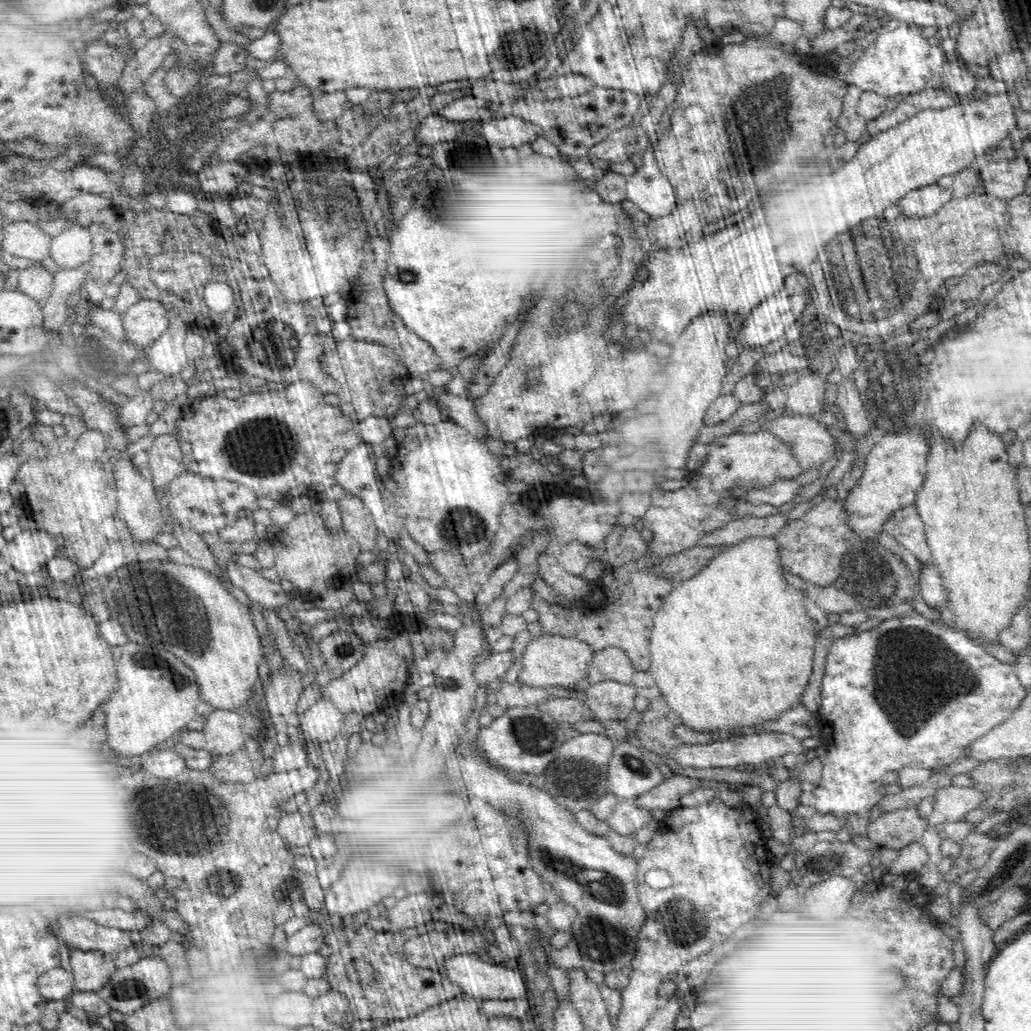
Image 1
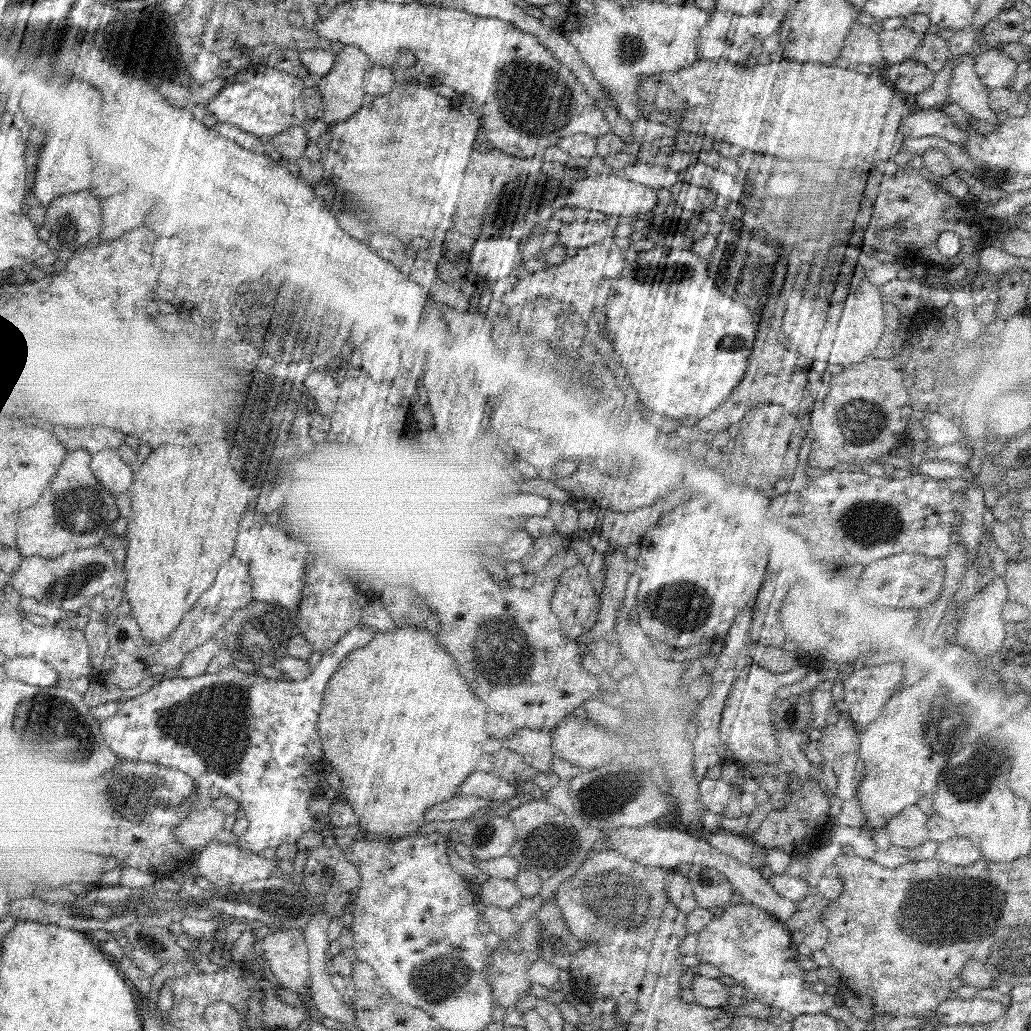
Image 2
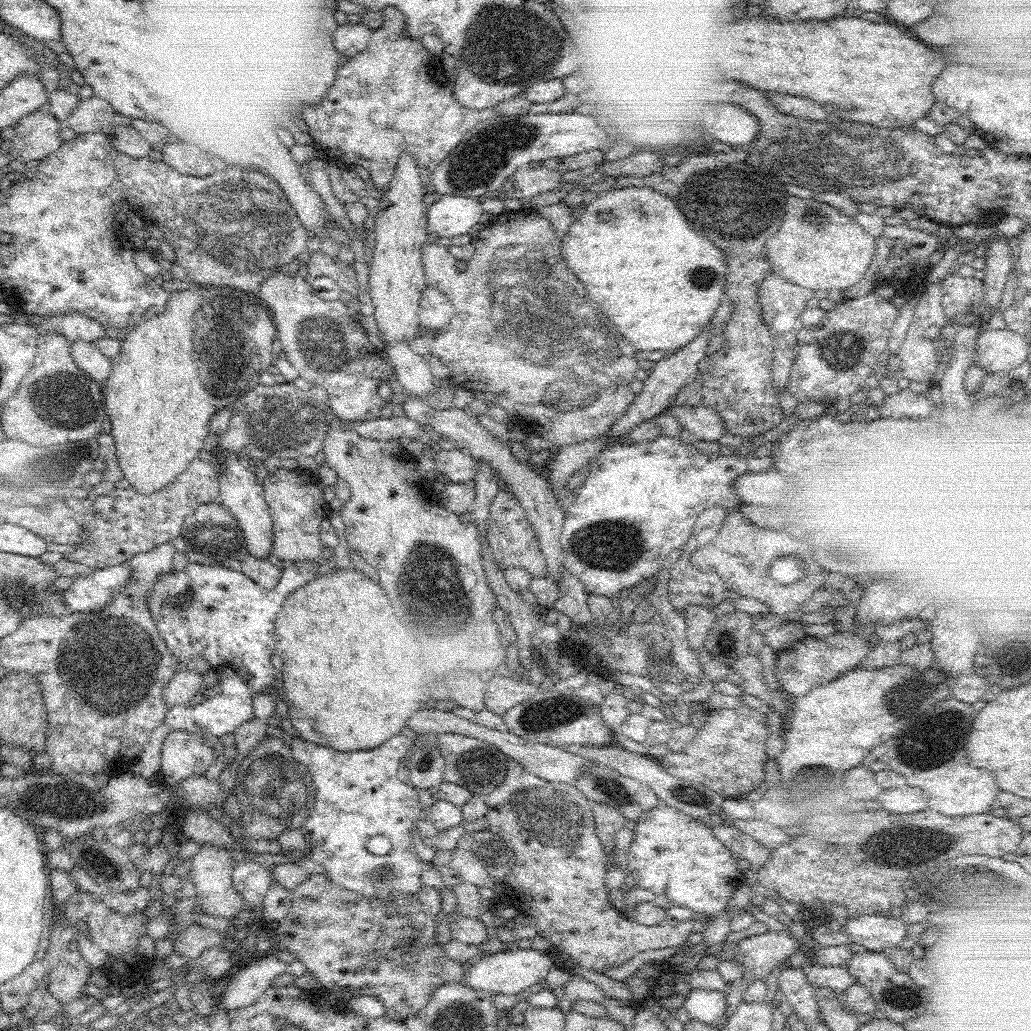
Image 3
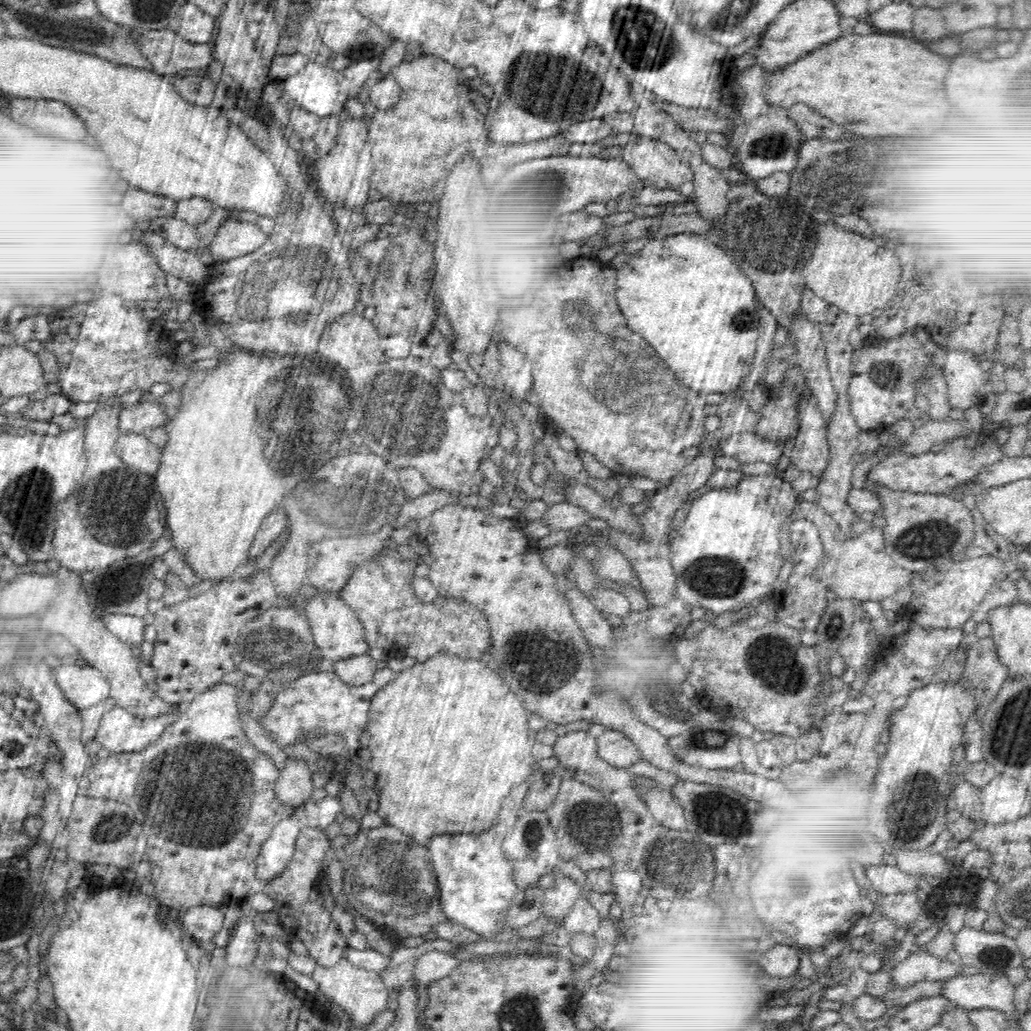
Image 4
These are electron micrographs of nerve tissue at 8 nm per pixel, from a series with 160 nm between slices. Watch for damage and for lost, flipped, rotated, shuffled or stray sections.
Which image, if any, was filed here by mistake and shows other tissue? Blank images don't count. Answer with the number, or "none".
none

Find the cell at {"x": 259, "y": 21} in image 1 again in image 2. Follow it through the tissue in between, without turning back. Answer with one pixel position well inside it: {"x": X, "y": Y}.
{"x": 911, "y": 78}

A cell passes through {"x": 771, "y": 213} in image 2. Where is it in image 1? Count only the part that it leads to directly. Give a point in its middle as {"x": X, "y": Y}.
{"x": 287, "y": 131}

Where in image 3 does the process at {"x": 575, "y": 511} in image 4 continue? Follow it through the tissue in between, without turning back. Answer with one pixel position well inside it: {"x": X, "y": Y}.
{"x": 459, "y": 467}

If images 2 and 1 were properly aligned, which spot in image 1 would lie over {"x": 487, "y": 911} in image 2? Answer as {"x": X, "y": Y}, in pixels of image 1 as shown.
{"x": 635, "y": 849}

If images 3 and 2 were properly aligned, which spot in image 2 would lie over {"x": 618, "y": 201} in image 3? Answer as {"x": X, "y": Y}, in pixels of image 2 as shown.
{"x": 647, "y": 265}

